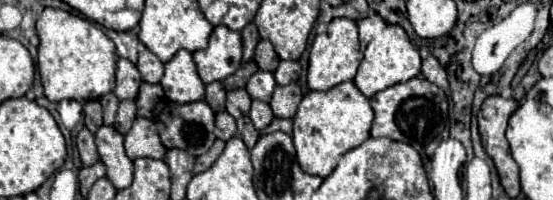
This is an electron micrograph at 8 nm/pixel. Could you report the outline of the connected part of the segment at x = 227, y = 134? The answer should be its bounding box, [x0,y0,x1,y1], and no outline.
[214,111,236,141]

